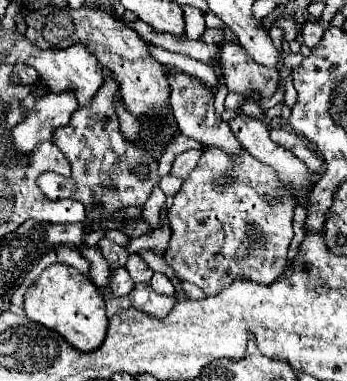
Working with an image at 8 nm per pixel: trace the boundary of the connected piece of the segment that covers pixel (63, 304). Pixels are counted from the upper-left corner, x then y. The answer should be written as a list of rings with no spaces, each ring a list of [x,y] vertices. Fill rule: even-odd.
[[[61,263],[46,268],[40,277],[27,288],[23,310],[29,320],[43,324],[49,330],[61,334],[71,346],[89,352],[99,348],[107,332],[107,314],[101,290],[91,284],[87,276],[75,272],[75,268]]]

